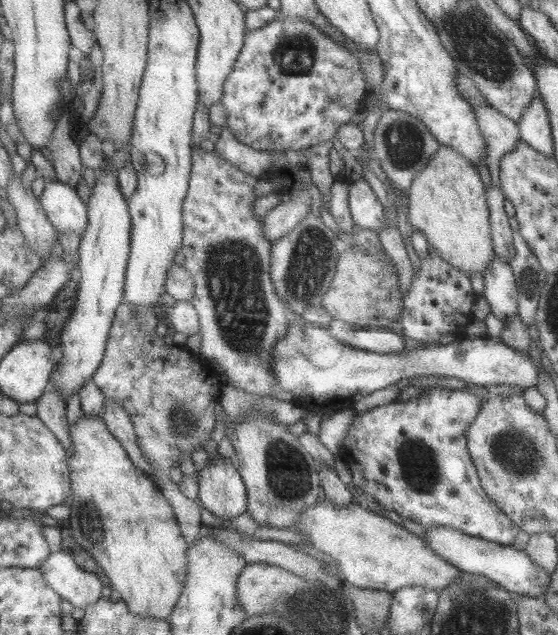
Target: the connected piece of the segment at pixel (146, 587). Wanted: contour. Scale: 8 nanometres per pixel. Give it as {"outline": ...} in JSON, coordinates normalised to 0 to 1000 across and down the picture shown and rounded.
{"outline":[[[151,652],[136,668],[125,668],[131,718],[124,732],[129,743],[133,792],[124,817],[125,839],[134,852],[176,882],[199,915],[199,923],[226,946],[240,969],[269,975],[305,975],[339,907],[339,854],[332,850],[310,795],[289,775],[278,756],[247,737],[224,701],[197,680],[183,654]]]}

